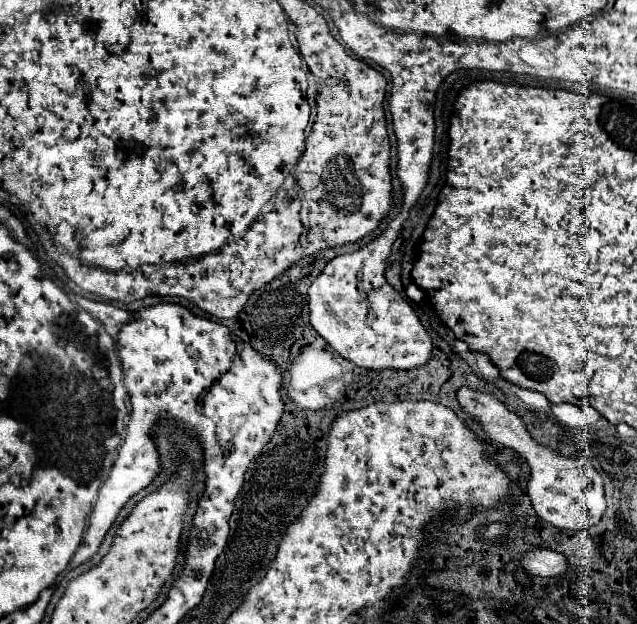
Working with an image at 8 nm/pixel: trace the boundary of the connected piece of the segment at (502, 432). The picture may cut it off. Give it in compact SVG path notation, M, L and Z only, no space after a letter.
M461 386L457 390L457 400L473 418L479 420L479 424L483 426L483 430L487 432L489 438L501 442L503 446L513 448L527 460L527 464L531 468L527 494L531 498L535 512L543 520L547 520L549 524L553 524L557 528L565 528L565 530L585 530L589 526L599 524L599 520L603 518L603 512L607 508L605 488L603 488L601 474L587 460L567 458L567 456L561 456L559 452L551 450L549 446L539 444L529 434L525 422L515 412L507 410L507 406L503 402L499 402L493 394L477 392L477 390L471 390L469 386Z

